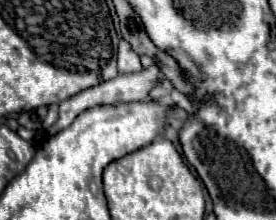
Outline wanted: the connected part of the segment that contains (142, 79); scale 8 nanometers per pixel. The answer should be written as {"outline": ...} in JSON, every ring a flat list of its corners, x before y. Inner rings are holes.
{"outline":[[154,62,148,68,142,68,138,74,120,74,108,82,102,82,98,86,92,86,88,90,78,92,76,96,64,100,60,104,60,116,58,122,48,130,50,134,56,134,70,126,74,118,98,104,118,104,118,102,132,102,132,100,146,100,148,92,156,86,156,80,160,76,160,66]]}

